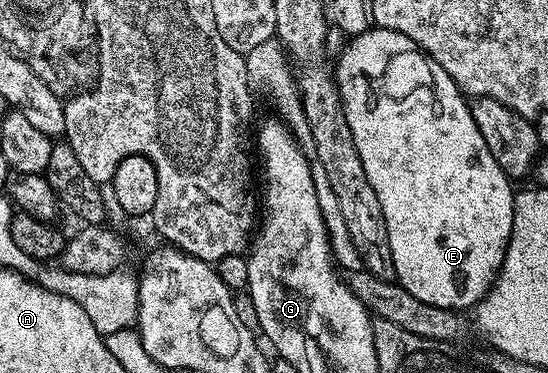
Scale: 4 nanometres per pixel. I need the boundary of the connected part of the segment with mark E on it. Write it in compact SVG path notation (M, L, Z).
M370 26L365 32L352 37L349 45L341 52L341 57L335 60L335 79L341 101L345 103L347 126L351 126L351 134L355 138L355 146L359 150L359 158L363 162L363 170L367 174L367 182L371 182L371 190L375 190L375 198L379 198L379 206L383 210L383 218L387 222L391 254L395 262L396 283L407 290L407 294L415 294L419 302L428 302L430 306L451 308L454 310L472 309L483 300L489 292L489 287L497 279L497 272L503 266L503 258L507 254L507 246L511 238L513 225L514 185L505 171L495 162L487 142L483 142L483 134L479 134L479 126L475 126L475 118L470 101L457 83L421 49L407 34L399 34L395 30Z

